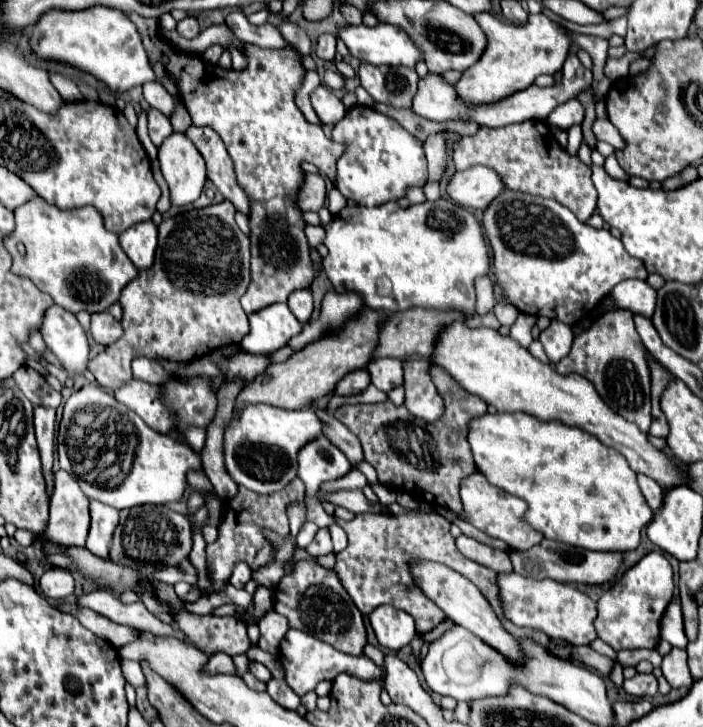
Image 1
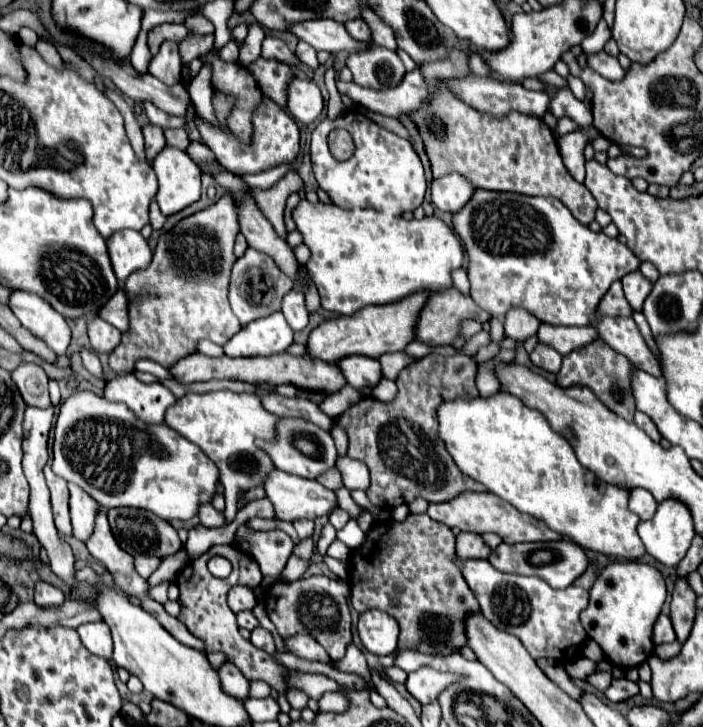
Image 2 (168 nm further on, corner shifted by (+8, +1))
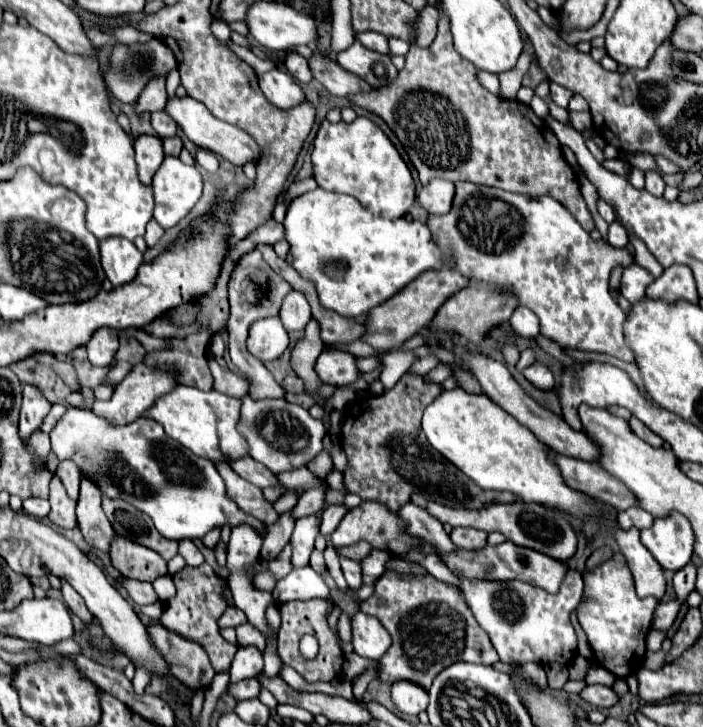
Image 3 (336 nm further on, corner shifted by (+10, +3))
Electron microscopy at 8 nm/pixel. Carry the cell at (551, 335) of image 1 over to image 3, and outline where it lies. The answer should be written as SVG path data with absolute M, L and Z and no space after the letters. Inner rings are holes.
M534 362L534 364L532 364L530 368L526 368L522 374L524 374L524 378L526 378L530 384L534 384L538 390L548 392L548 390L554 390L554 388L556 388L556 382L554 382L554 376L552 376L550 368L546 368L546 366L540 364L540 362Z

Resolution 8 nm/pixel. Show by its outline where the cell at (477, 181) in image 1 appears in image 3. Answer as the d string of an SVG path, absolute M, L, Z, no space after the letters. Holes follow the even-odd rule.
M440 178L430 180L416 194L418 204L428 214L446 214L452 206L452 198L454 198L454 184L448 180L440 180Z

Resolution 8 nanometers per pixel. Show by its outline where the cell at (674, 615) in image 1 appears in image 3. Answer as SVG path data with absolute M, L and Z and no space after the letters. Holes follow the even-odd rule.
M650 630L648 638L646 638L648 650L652 650L652 652L660 650L660 646L662 646L662 640L664 640L664 638L666 638L666 634L664 634L664 632L658 632L658 630Z

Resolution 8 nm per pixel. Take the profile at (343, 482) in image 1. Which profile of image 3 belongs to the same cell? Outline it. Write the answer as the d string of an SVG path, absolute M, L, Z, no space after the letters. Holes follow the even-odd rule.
M322 450L314 460L310 460L310 462L306 464L306 468L308 468L312 474L320 476L320 478L326 478L326 472L330 472L332 466L334 466L334 464L332 464L332 458L330 458L330 454L328 454L326 450Z

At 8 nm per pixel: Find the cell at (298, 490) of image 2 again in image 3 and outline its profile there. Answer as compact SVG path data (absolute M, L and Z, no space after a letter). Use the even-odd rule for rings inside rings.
M250 456L232 460L232 462L230 462L230 468L232 468L240 478L252 482L254 486L258 486L258 488L262 488L262 490L268 488L268 486L280 486L278 480L276 480L276 476L274 476L268 468L264 468L260 462L252 460Z

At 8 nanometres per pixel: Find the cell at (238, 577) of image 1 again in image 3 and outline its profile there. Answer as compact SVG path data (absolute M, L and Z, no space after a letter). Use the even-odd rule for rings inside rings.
M226 608L224 616L220 618L220 628L236 628L236 624L244 624L244 612L238 608Z

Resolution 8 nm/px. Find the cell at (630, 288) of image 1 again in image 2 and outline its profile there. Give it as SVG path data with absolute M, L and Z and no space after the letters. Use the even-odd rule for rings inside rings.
M630 272L622 278L622 286L624 286L624 294L626 294L626 300L632 306L632 310L642 312L642 304L652 290L652 282L646 280L640 272Z

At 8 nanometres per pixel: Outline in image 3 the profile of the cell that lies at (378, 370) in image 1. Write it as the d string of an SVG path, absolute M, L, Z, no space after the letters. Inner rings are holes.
M324 348L314 364L314 370L324 384L332 384L332 386L344 386L358 380L356 360L346 350Z

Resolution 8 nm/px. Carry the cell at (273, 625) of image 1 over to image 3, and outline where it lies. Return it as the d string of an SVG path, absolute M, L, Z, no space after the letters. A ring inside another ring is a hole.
M238 648L230 666L230 682L256 678L262 672L262 664L262 654L256 648Z

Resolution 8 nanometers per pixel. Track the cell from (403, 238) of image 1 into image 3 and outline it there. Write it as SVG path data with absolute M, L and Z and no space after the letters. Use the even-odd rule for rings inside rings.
M322 188L306 192L290 204L282 224L286 230L284 238L290 244L288 254L292 256L292 266L302 278L314 282L316 292L320 296L320 304L324 304L324 308L328 310L338 312L340 316L362 318L372 308L392 298L420 272L442 268L442 252L434 244L432 232L426 224L418 220L408 222L406 218L386 220L386 218L374 216L372 212L368 212L368 208L362 208L360 204L356 204L352 196L346 196L346 194L324 192Z

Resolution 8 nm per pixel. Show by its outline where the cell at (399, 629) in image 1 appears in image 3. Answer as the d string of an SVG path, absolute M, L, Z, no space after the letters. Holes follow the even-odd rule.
M356 612L352 616L352 646L354 652L368 660L380 660L380 656L390 646L390 636L384 626L374 616Z

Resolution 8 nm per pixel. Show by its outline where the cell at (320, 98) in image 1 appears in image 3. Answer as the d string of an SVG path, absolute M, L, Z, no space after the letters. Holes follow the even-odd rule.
M272 68L270 72L260 76L260 90L264 92L266 100L278 108L294 108L306 100L302 86L282 68Z

